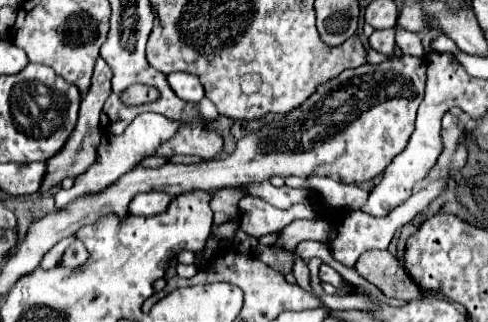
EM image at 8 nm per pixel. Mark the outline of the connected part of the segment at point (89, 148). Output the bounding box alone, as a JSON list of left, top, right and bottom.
[41,59,111,191]

